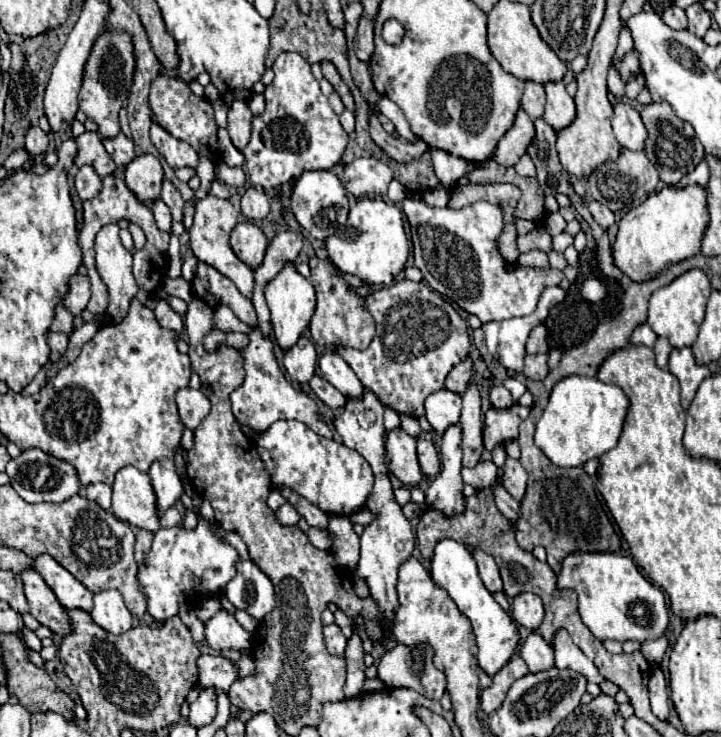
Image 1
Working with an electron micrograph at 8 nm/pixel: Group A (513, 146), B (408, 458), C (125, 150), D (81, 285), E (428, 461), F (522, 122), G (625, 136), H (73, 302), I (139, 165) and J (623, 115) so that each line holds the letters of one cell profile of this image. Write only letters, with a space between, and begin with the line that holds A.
A F
B
C
D H
E
G J
I

